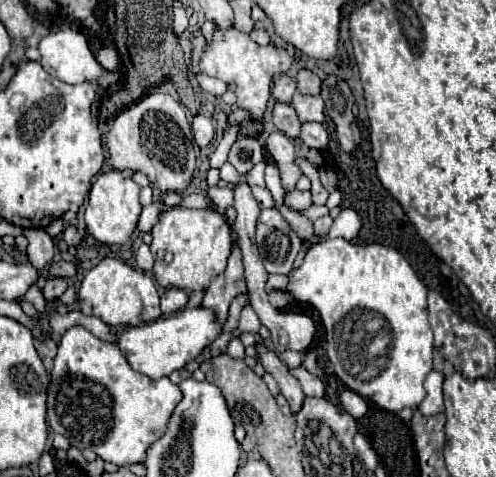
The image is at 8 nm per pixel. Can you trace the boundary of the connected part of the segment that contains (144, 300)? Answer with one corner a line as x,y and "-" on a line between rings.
102,259
94,269
90,269
84,275
78,291
78,303
84,315
96,315
110,327
122,327
122,325
132,327
162,317
154,281
146,273
140,273
118,259

